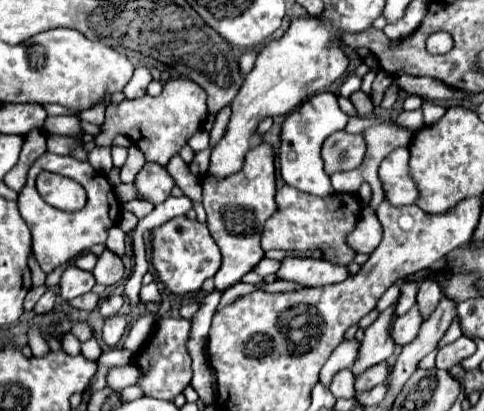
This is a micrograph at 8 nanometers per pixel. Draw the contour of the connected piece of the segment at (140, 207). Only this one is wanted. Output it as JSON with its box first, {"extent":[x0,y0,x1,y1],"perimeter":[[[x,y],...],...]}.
{"extent":[122,199,154,219],"perimeter":[[[134,199],[122,204],[122,210],[133,213],[138,219],[151,213],[154,205],[145,200]]]}

